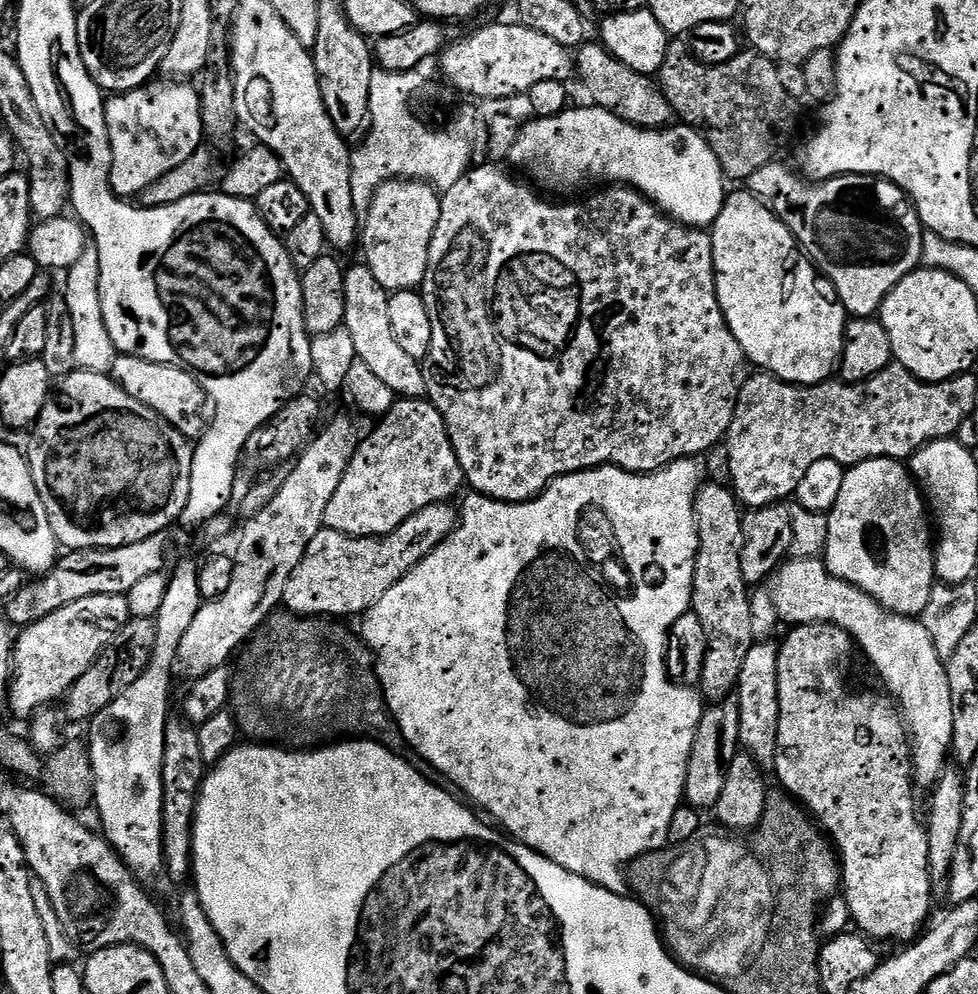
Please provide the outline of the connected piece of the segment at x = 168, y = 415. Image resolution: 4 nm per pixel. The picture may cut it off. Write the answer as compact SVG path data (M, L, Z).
M120 354L112 363L110 375L113 382L122 386L126 394L130 394L130 398L138 398L138 402L150 406L150 410L166 418L166 422L173 424L184 436L195 438L209 431L210 399L208 391L200 385L193 372L188 372L185 368L179 368L173 364L150 362L146 358Z

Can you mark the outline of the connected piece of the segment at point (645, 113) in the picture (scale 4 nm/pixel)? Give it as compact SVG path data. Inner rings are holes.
M585 42L574 56L574 68L578 80L584 83L586 91L592 95L591 103L604 108L610 114L630 122L635 128L662 128L671 125L674 113L670 102L664 97L664 89L651 76L643 76L630 66L618 62L599 42Z

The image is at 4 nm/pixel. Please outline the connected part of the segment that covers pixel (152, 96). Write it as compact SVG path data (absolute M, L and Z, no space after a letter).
M149 82L142 88L117 92L104 101L104 117L112 147L108 182L121 198L136 198L170 170L182 166L205 143L200 93L188 82Z

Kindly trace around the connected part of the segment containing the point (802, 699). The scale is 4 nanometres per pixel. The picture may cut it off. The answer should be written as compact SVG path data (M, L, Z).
M797 624L789 632L792 633L785 638L784 644L779 645L780 653L778 654L780 717L778 718L778 750L776 751L774 775L780 779L779 787L787 792L793 800L803 805L808 815L826 833L827 839L832 841L840 861L842 899L848 906L851 923L857 924L855 927L873 941L893 940L894 943L900 944L896 946L907 946L921 935L922 929L929 923L928 915L932 912L934 885L932 875L928 873L928 859L930 858L928 830L922 819L922 812L916 809L917 789L914 787L913 751L910 747L910 737L903 715L891 695L879 696L876 692L851 692L848 689L848 684L844 681L844 667L847 666L848 659L852 656L852 648L854 652L854 640L846 629L833 624Z

